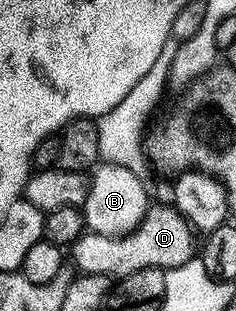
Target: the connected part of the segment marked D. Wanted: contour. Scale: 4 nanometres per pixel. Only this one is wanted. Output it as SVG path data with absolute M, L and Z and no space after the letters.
M154 203L141 223L126 236L104 236L98 232L86 231L84 236L71 245L71 264L81 274L103 274L110 278L120 278L144 268L178 268L183 266L183 262L194 259L194 229L189 227L188 220L176 208L165 204Z

